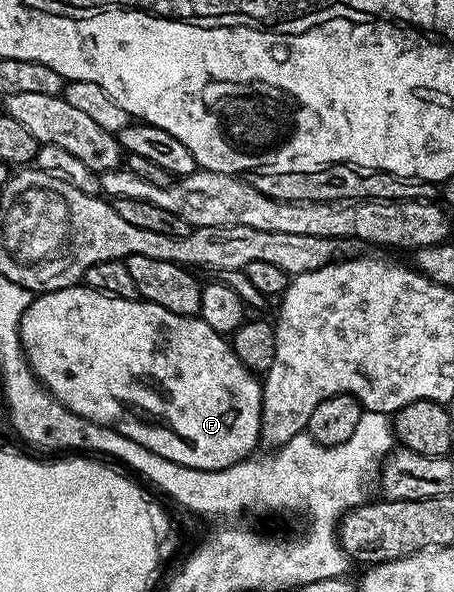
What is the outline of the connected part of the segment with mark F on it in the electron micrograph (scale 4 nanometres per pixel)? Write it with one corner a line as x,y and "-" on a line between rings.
77,285
37,294
20,322
20,340
30,369
61,405
73,411
78,417
89,419
103,427
112,427
115,431
121,431
126,437
150,449
150,453
158,453
158,457
166,457
166,461
174,461
190,469
217,471
249,458
255,452
252,450
255,449
256,443
261,442
260,418
264,396
261,380
253,372
248,371
246,365
242,365
242,361
238,361
231,342
225,336
210,329
210,325
206,325
204,319
195,315
170,313
170,309
162,309
162,305
145,303
136,299
110,297
106,293
98,293
89,287

